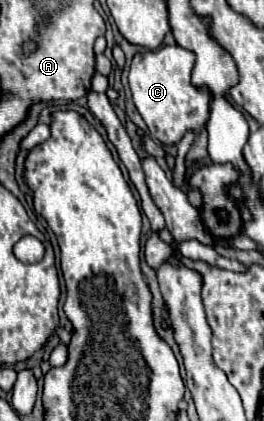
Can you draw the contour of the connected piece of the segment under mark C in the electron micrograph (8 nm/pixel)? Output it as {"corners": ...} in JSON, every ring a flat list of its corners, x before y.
{"corners":[[164,45,156,51,144,51,132,59,128,79,134,105,148,125,150,135,162,145,178,145,188,131,194,131,198,135,208,121,210,97,206,91,198,91,190,83,192,67,194,53,178,45]]}

